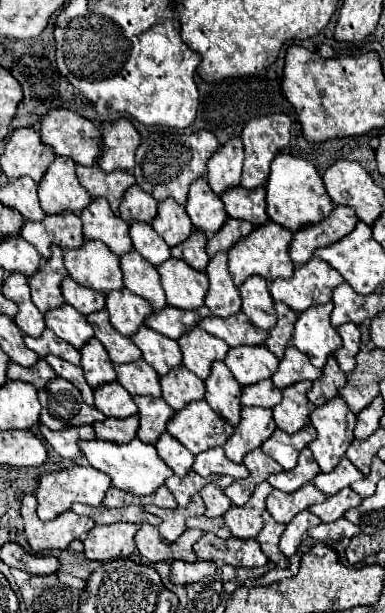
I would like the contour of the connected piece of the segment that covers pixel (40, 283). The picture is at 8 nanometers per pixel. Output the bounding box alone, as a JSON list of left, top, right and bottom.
[29,244,67,312]

